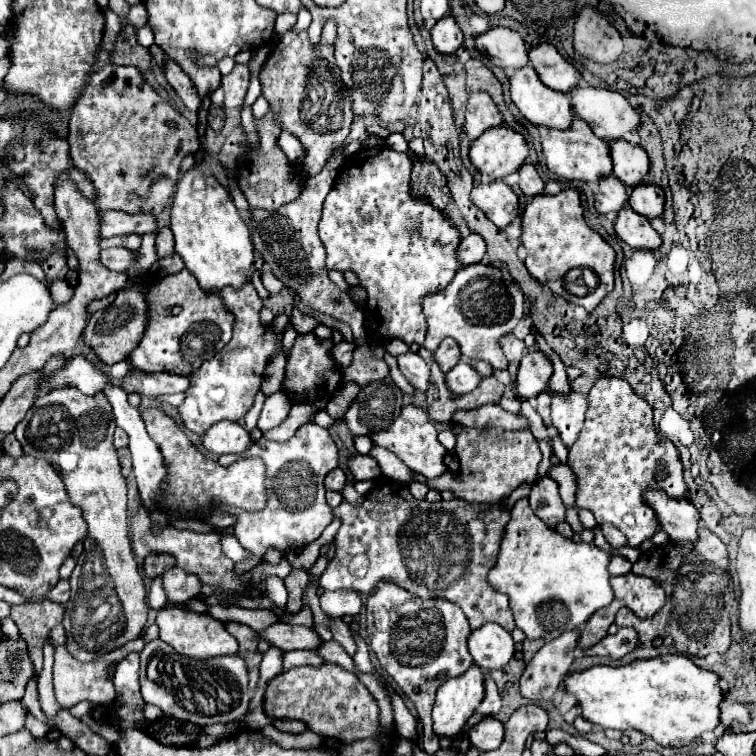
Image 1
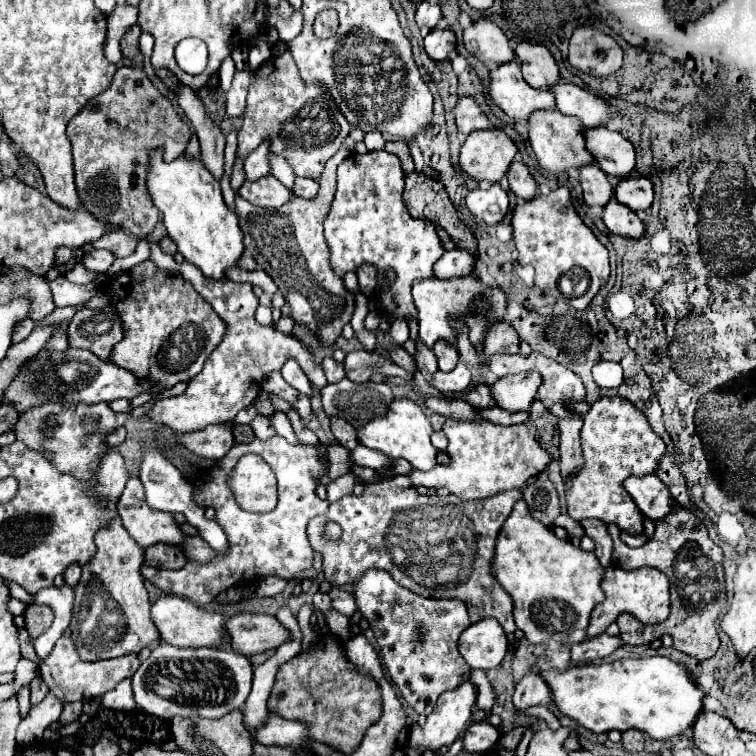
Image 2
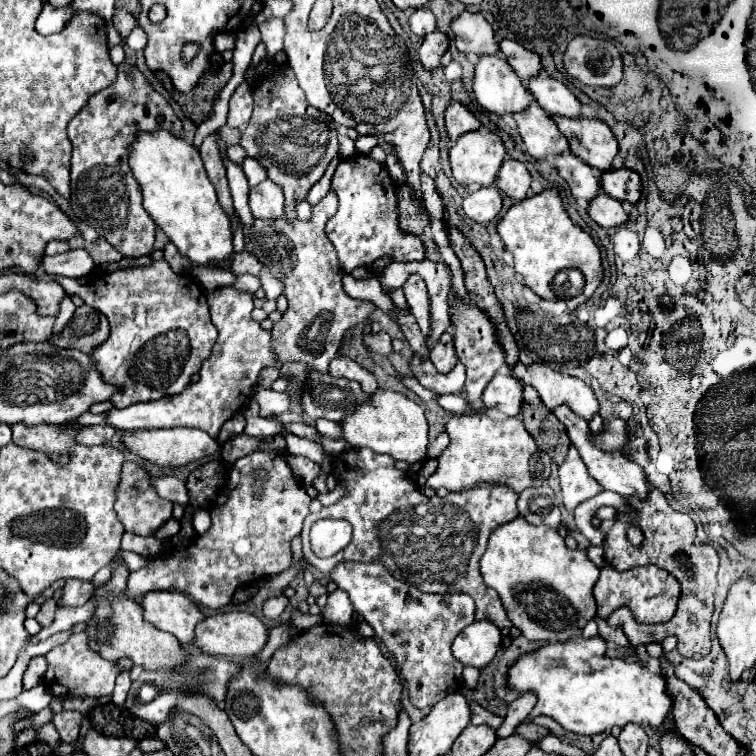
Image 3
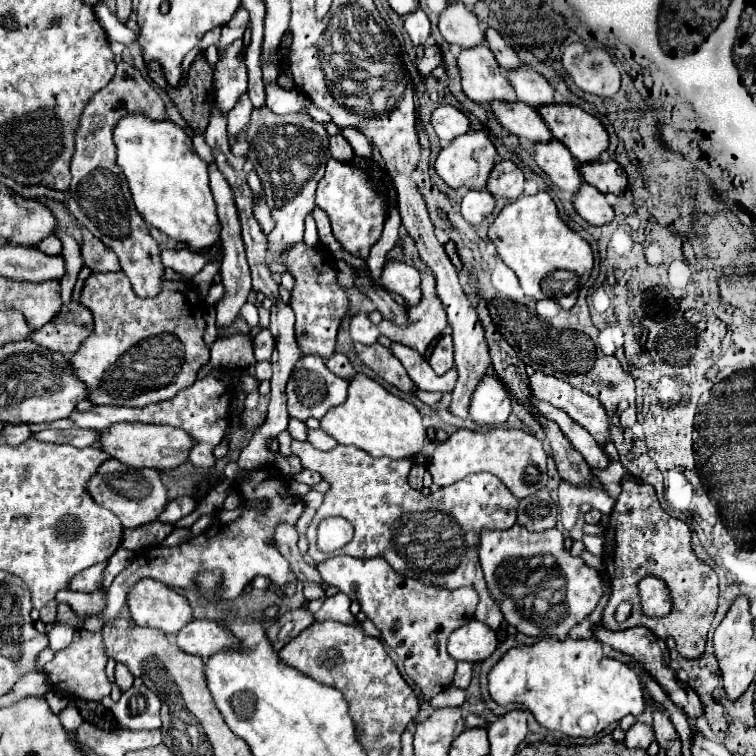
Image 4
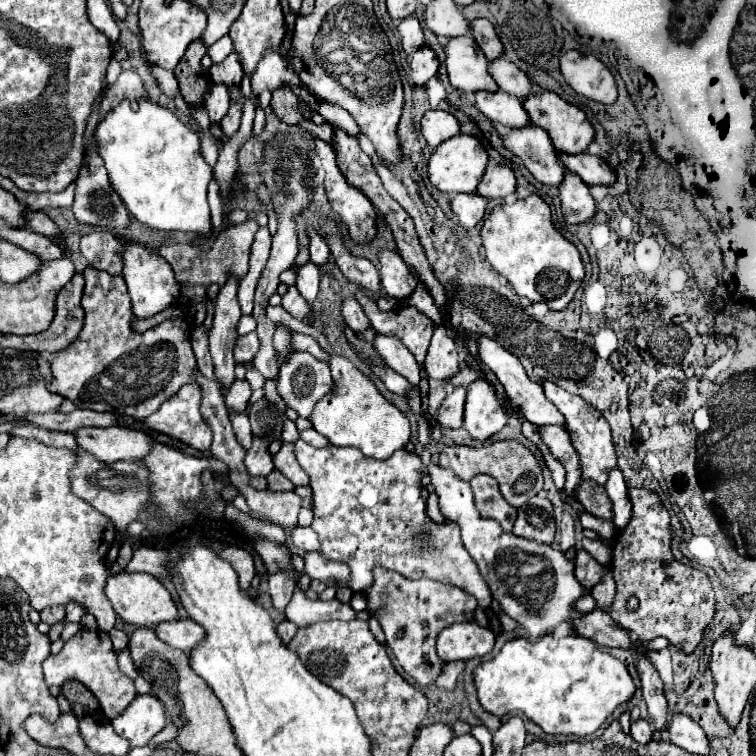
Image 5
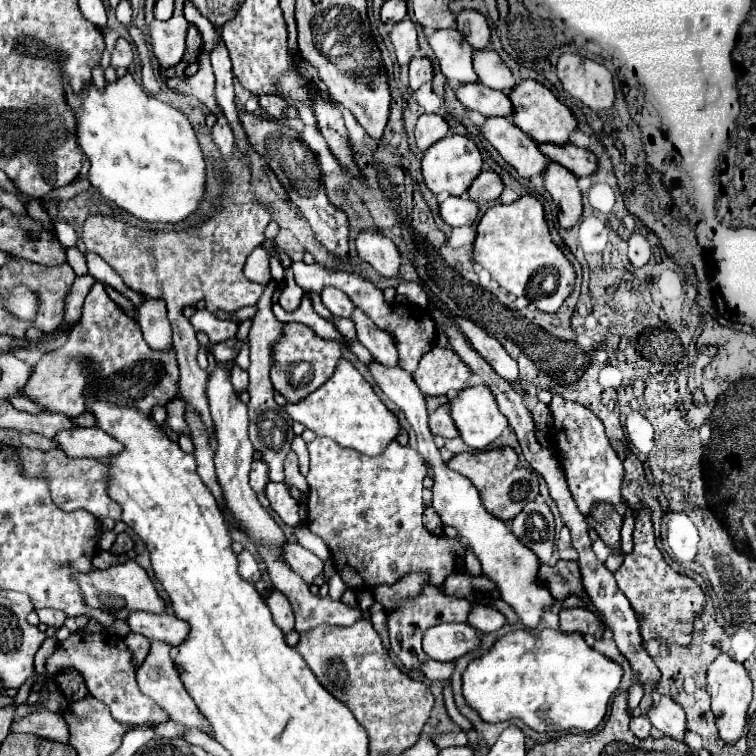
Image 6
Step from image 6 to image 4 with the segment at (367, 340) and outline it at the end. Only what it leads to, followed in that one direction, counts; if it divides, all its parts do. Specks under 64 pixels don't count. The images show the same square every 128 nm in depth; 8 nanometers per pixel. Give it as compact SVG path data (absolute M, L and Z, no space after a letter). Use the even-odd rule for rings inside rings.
M392 342L390 344L390 352L402 362L402 366L406 368L410 380L420 388L420 390L428 390L428 392L442 392L448 394L452 392L452 388L456 384L456 370L452 368L448 374L444 376L436 376L430 368L430 364L412 348Z

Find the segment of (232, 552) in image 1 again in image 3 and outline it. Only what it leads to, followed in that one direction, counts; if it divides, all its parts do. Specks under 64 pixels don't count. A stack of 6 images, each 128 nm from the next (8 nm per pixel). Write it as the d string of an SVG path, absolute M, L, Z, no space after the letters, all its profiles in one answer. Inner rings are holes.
M164 476L164 478L154 478L154 488L156 492L170 500L170 502L178 502L182 506L188 506L188 490L186 490L186 484L174 476ZM196 510L194 518L192 518L192 524L194 524L194 532L196 534L204 534L210 528L210 514L208 514L208 510Z

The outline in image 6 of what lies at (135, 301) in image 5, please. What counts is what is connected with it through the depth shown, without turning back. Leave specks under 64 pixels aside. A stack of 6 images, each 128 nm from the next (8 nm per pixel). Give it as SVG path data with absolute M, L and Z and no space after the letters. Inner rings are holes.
M146 300L138 308L138 324L142 326L144 340L154 350L172 350L172 328L166 318L164 300Z

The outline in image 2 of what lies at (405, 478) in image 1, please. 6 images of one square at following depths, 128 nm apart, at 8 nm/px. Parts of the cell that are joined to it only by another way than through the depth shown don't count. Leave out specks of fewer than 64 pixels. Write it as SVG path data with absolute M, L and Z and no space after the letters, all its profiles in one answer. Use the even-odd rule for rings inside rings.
M446 418L444 434L448 436L448 466L434 466L428 472L414 470L410 480L414 486L446 488L450 494L472 500L488 498L502 490L522 490L530 478L538 478L552 462L546 450L536 442L534 432L526 424L500 426L488 420L454 420ZM356 446L354 450L350 450L350 458L354 464L368 466L372 470L380 470L388 462L388 456L384 456L382 452L376 452L372 448L364 448L364 446Z

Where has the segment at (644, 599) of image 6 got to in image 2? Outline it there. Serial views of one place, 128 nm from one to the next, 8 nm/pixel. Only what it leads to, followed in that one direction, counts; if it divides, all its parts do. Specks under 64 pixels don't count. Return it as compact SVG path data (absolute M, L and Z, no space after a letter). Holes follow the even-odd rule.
M672 504L672 512L666 518L656 520L654 524L654 536L642 548L628 548L620 540L620 528L616 524L608 524L608 532L614 542L612 564L624 570L636 570L640 566L660 568L670 578L672 590L672 612L668 620L654 626L644 626L632 614L620 614L616 620L620 626L620 638L624 644L642 646L650 644L656 638L662 638L664 634L670 634L674 638L676 650L698 660L712 658L720 646L716 620L720 616L720 608L726 602L722 548L710 540L706 526L696 518L696 514L678 504Z

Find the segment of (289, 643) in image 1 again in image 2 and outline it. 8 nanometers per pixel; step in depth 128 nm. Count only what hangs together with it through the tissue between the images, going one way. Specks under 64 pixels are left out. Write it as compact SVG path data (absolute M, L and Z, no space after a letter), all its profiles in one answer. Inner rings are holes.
M236 614L226 620L224 628L230 636L230 648L248 658L288 640L288 630L268 614Z

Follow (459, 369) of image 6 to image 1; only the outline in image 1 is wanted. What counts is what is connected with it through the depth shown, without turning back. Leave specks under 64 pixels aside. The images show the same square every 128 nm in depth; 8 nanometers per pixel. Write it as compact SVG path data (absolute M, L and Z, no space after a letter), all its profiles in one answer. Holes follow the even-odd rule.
M448 338L448 340L442 340L440 342L440 346L436 348L436 352L434 352L434 360L438 362L438 366L440 366L440 370L446 374L446 372L450 372L456 364L458 364L458 360L460 360L460 348L458 348L458 344L452 340L452 338Z

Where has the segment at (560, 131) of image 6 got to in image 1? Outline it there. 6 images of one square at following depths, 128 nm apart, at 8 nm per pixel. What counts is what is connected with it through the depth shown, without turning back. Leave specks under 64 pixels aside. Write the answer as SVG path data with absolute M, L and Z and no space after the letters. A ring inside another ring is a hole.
M608 140L610 156L614 162L614 176L620 178L626 186L636 186L642 182L642 176L648 174L650 162L648 154L640 146L632 146L626 140Z

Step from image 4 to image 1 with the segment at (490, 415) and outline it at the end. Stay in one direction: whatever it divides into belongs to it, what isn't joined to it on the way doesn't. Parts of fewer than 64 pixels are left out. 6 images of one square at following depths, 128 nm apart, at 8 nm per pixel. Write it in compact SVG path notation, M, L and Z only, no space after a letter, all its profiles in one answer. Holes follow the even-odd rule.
M526 354L520 360L516 382L512 384L512 394L516 400L528 400L538 396L548 388L552 376L552 362L542 354Z

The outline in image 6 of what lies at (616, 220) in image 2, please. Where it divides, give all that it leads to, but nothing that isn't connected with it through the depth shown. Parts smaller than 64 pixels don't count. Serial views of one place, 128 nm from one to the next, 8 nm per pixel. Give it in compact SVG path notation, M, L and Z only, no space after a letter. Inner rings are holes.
M550 162L542 174L544 188L558 204L558 224L562 228L572 228L582 216L582 196L576 186L576 176L564 166Z

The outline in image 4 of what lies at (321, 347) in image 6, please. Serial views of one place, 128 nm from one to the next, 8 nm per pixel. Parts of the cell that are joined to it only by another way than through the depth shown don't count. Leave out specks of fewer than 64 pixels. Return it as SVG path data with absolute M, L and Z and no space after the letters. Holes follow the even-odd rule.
M308 354L308 356L302 356L298 362L296 362L296 368L292 370L292 376L288 380L288 386L286 386L286 394L288 394L288 412L292 418L298 418L298 420L308 420L310 416L314 418L320 418L328 412L328 408L336 406L336 404L342 404L346 400L346 390L348 390L348 380L332 374L324 360L316 354Z

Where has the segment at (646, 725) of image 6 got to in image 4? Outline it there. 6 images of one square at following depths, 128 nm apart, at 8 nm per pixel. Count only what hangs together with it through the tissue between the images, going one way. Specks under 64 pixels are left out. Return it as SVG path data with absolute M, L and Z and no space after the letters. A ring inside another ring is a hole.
M636 722L636 724L626 732L624 744L628 744L628 748L648 748L652 740L654 740L652 728L646 726L646 724Z

